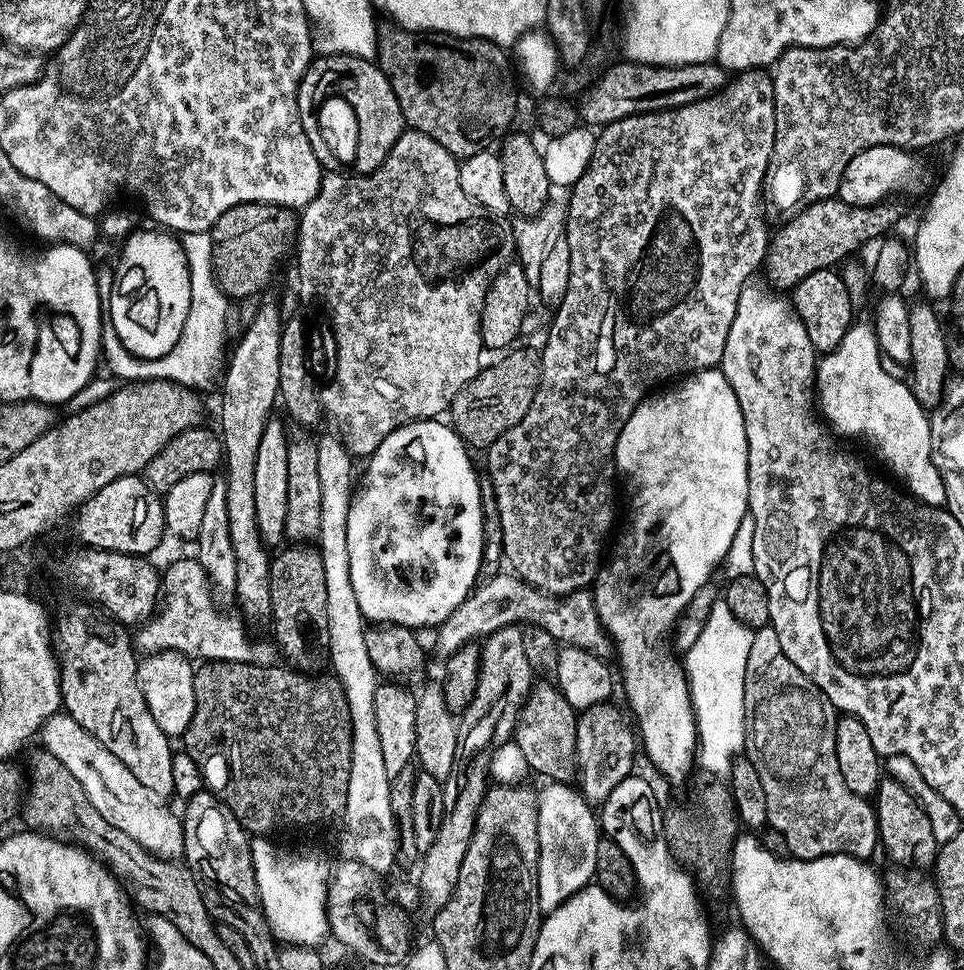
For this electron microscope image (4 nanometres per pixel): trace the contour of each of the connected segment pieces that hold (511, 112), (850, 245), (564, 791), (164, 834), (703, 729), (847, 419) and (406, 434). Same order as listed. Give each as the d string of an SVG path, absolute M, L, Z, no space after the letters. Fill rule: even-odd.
M384 22L379 25L376 33L374 60L392 81L392 89L398 98L405 125L413 132L434 138L438 146L446 146L450 155L463 158L489 151L513 127L511 124L516 116L518 76L510 63L509 53L507 56L504 52L507 51L501 45L489 40L445 36L438 32L412 32L398 24Z
M833 198L820 200L809 208L803 208L797 216L781 223L784 225L781 226L780 233L771 237L768 256L762 265L763 271L768 271L767 283L776 290L791 290L798 281L806 278L806 274L814 274L814 270L832 268L847 261L853 255L851 252L856 252L863 244L878 239L887 228L892 228L899 222L904 208L892 203L896 202L853 208L851 204Z
M553 782L544 786L537 793L538 900L541 913L547 914L595 879L602 832L593 807L575 787Z
M57 714L44 723L38 733L43 751L49 752L78 778L78 786L86 790L86 798L90 798L90 806L110 822L110 826L118 826L122 834L130 834L138 846L147 852L153 852L161 860L179 861L184 854L184 826L179 815L176 816L167 808L161 797L142 786L102 742L98 742L74 718L67 714Z
M718 602L710 610L710 618L706 626L702 626L702 634L698 634L698 642L683 653L682 667L688 677L688 689L692 699L692 712L696 715L696 735L698 737L698 764L705 772L721 778L732 771L732 763L746 748L744 734L744 691L746 690L746 660L750 658L750 644L753 629L747 628L734 614L730 614L730 606Z
M868 326L849 328L847 334L842 338L842 342L838 342L836 349L823 353L816 365L814 400L818 405L819 415L825 416L823 419L826 421L827 427L837 437L861 436L862 439L869 440L880 451L881 458L888 460L893 474L901 480L899 483L916 499L935 508L947 505L944 478L940 475L938 466L934 466L932 457L932 426L929 413L920 405L911 387L905 381L903 384L902 381L891 376L884 369L883 363L885 364L885 361L882 359L875 331Z
M439 419L413 420L411 424L403 424L395 428L391 434L377 446L367 461L368 469L364 472L364 481L359 481L355 489L352 505L348 511L346 522L346 546L350 550L350 586L354 586L354 598L358 598L358 606L362 610L365 621L376 626L401 624L403 628L417 630L441 624L451 612L465 600L468 593L476 585L479 558L482 556L482 502L479 500L478 469L472 465L468 457L469 449L460 439L456 429Z

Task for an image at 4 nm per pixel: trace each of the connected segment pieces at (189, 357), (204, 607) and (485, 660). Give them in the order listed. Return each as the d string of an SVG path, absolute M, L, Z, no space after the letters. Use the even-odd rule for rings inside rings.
M188 232L181 237L190 273L190 308L182 332L174 346L161 358L142 359L126 350L110 318L101 321L100 343L103 365L122 382L138 380L174 381L193 390L203 392L210 381L219 377L224 364L226 346L226 303L228 297L217 286L213 270L213 242L209 232ZM225 350L225 352L224 352ZM224 352L224 353L223 353Z
M189 558L174 561L168 569L163 569L162 599L155 613L135 629L135 647L144 654L180 652L196 662L225 660L257 666L275 665L278 660L275 643L268 641L267 644L260 640L255 644L244 629L245 621L239 615L227 616L226 613L219 612L215 602L217 603L210 591L208 573L199 560Z
M519 627L501 628L493 632L491 636L483 641L480 648L480 677L476 687L476 696L468 703L462 720L472 724L472 729L466 732L472 740L494 740L493 742L507 741L516 731L516 718L520 715L520 708L528 698L528 693L534 687L532 680L532 660L528 657L528 648L524 645L524 636Z

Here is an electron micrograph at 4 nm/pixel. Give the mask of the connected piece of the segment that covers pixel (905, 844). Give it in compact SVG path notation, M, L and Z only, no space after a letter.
M891 778L881 779L874 797L876 809L876 830L879 843L893 856L895 863L900 866L911 866L921 870L928 870L935 865L938 845L934 838L934 829L930 826L930 818L926 810L902 786L902 782Z

